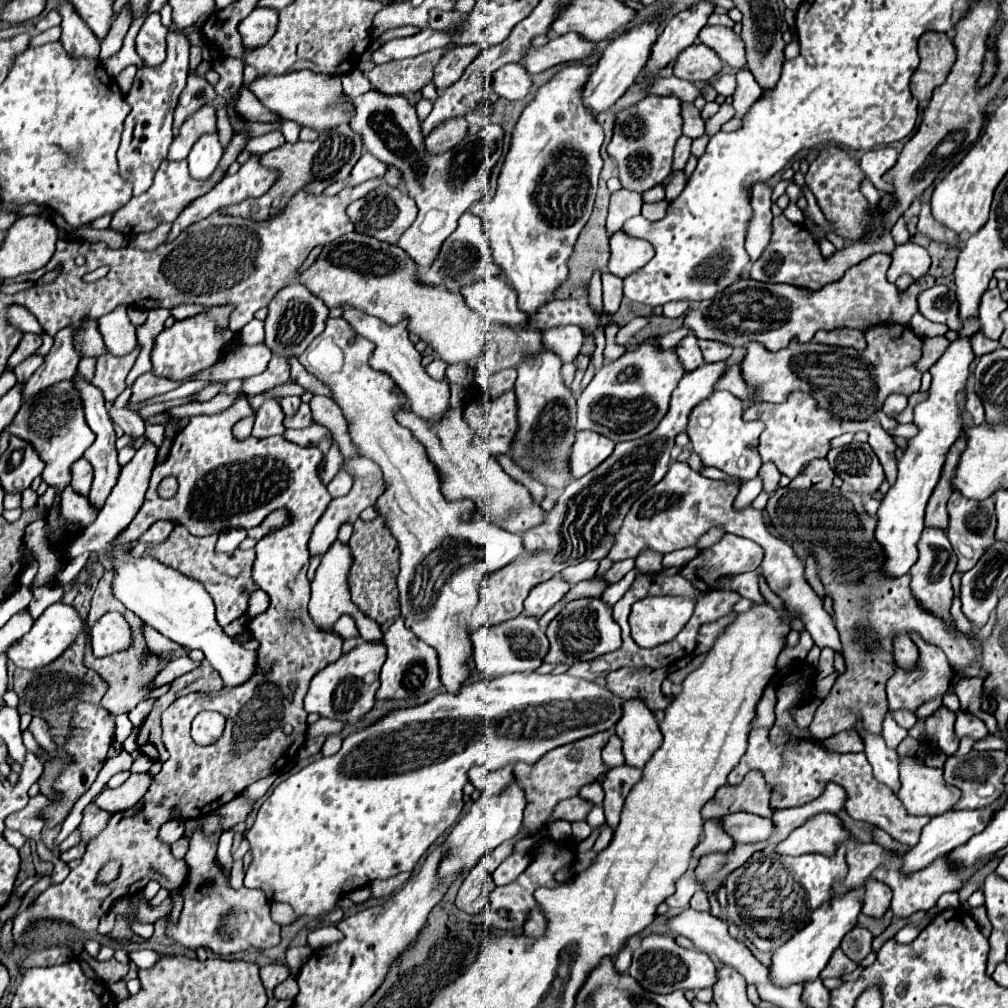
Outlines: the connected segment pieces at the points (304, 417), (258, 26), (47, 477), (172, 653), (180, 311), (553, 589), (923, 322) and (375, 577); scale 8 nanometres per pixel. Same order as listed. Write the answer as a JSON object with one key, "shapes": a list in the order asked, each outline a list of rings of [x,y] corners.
{"shapes":[[[[306,402],[300,404],[298,412],[284,418],[284,428],[306,428],[312,424],[312,414],[310,414],[310,406]]],[[[254,8],[238,26],[238,32],[242,36],[242,44],[248,50],[254,50],[258,46],[264,46],[272,34],[276,32],[278,24],[278,12],[272,8]]],[[[62,380],[58,384],[48,386],[44,392],[38,392],[36,396],[22,400],[22,406],[16,418],[8,426],[8,432],[32,444],[32,448],[36,448],[38,456],[46,464],[42,472],[42,482],[56,488],[56,500],[52,502],[50,514],[48,514],[48,522],[52,524],[52,528],[60,524],[60,520],[56,520],[56,504],[60,504],[62,488],[68,486],[70,482],[70,466],[78,458],[82,458],[84,450],[92,444],[92,430],[88,428],[84,420],[84,408],[80,408],[80,404],[82,400],[76,398],[76,388],[72,380]]],[[[145,625],[144,636],[149,649],[158,654],[169,655],[172,659],[187,655],[185,648],[164,637],[151,626]]],[[[180,304],[180,306],[172,308],[170,314],[172,314],[174,320],[184,320],[184,318],[188,318],[188,316],[204,314],[206,310],[208,310],[208,308],[204,308],[204,306],[200,306],[200,304]]],[[[560,576],[550,578],[548,582],[538,584],[536,588],[532,588],[532,592],[528,594],[526,602],[524,602],[524,614],[532,616],[532,618],[540,618],[544,612],[548,612],[568,590],[572,588],[570,582],[566,582]]],[[[914,314],[912,320],[908,322],[908,326],[912,328],[912,332],[916,332],[922,338],[932,338],[932,336],[938,336],[938,334],[946,334],[948,332],[946,326],[934,324],[934,322],[926,320],[922,314]]],[[[374,518],[370,522],[356,520],[354,532],[350,538],[350,552],[352,552],[352,566],[350,566],[350,594],[352,602],[356,606],[368,606],[368,616],[376,622],[386,622],[381,625],[381,630],[386,632],[393,624],[394,618],[400,616],[400,604],[398,604],[398,588],[396,588],[396,576],[398,576],[398,544],[392,532],[388,532],[388,526],[384,520]]]]}

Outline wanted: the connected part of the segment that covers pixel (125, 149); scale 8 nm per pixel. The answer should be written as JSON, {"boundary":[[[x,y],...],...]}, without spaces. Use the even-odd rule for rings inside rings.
{"boundary":[[[170,24],[166,42],[168,42],[166,62],[156,68],[146,66],[138,70],[136,80],[126,96],[126,102],[132,106],[132,112],[124,124],[124,134],[118,148],[118,164],[120,164],[120,174],[132,182],[134,196],[144,194],[152,186],[156,168],[168,154],[168,148],[172,144],[174,108],[188,78],[188,50],[190,50],[188,38],[176,28],[176,24]]]}

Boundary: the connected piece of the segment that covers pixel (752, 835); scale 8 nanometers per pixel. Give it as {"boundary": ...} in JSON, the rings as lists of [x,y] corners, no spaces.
{"boundary":[[[748,812],[728,814],[720,820],[720,824],[722,824],[722,830],[730,834],[734,842],[760,842],[760,840],[766,840],[774,830],[774,824],[770,818],[762,818]]]}

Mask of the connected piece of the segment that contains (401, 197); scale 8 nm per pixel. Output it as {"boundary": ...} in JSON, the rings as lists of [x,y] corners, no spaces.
{"boundary":[[[380,184],[380,188],[374,188],[372,192],[368,192],[368,196],[364,196],[360,200],[354,200],[348,206],[348,218],[352,218],[352,224],[354,224],[356,232],[374,236],[380,242],[396,244],[400,234],[414,222],[414,218],[416,218],[416,204],[404,190],[392,188],[388,184]]]}

